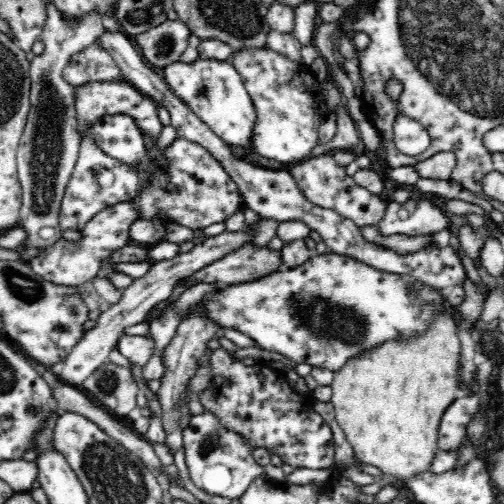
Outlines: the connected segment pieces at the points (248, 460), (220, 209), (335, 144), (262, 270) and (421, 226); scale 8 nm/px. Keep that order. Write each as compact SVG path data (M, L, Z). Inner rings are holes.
M210 411L191 415L188 426L183 429L183 446L186 465L195 486L214 496L238 500L250 483L265 473L265 467L255 462L250 443L246 443L242 435L226 431Z
M176 138L155 159L152 182L139 190L132 202L140 219L164 217L166 224L175 223L192 230L205 229L212 224L226 223L243 207L243 197L226 169L201 144Z
M338 105L334 111L337 116L337 131L334 138L330 142L326 142L326 144L320 143L316 148L310 150L306 160L319 157L333 148L352 150L362 144L356 122L350 116L347 106Z
M252 242L181 280L174 287L170 299L178 300L182 292L201 282L225 285L247 283L280 271L280 266L282 266L280 251L270 250L268 246L254 247Z
M409 199L404 204L390 201L382 221L377 225L382 237L404 234L434 236L442 231L459 232L440 206L427 200Z

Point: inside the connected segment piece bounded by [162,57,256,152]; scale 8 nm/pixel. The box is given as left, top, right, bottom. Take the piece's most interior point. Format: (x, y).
(213, 89)

